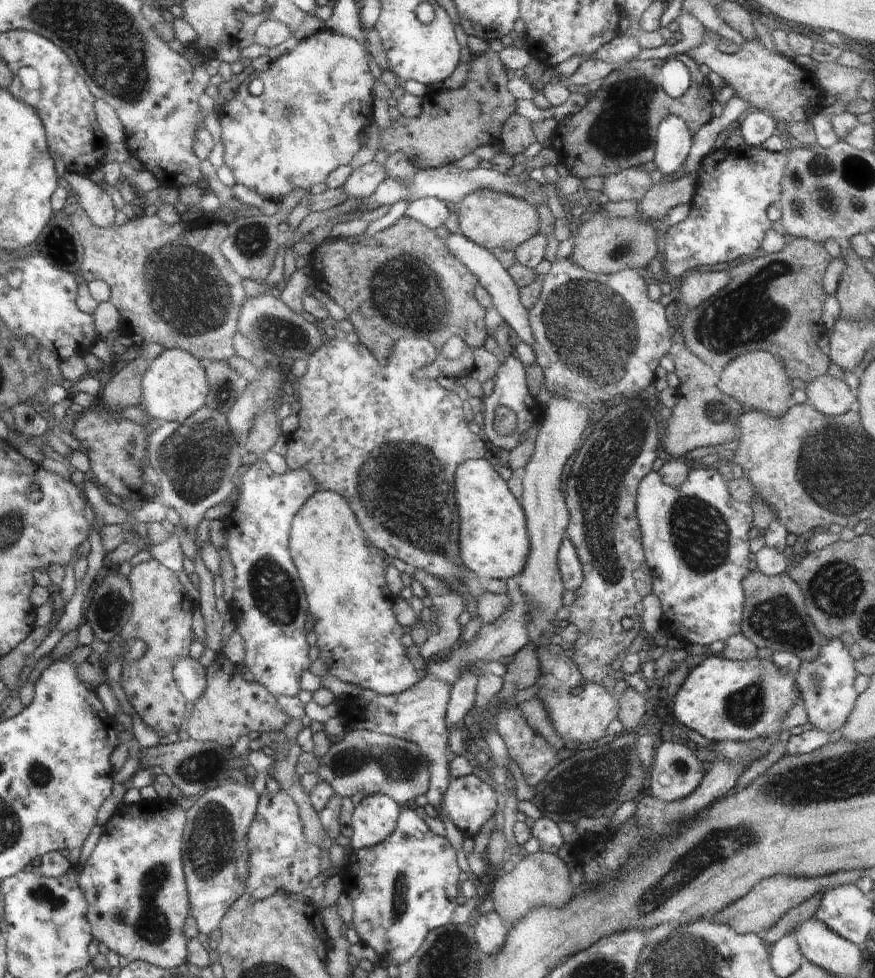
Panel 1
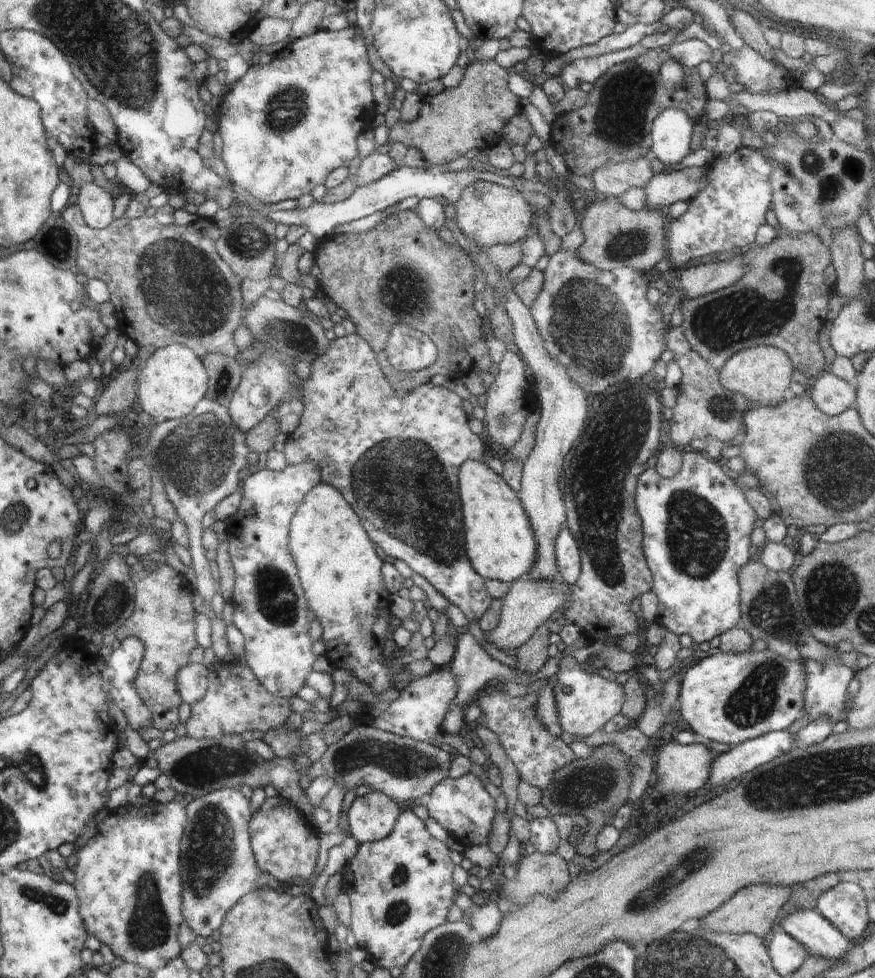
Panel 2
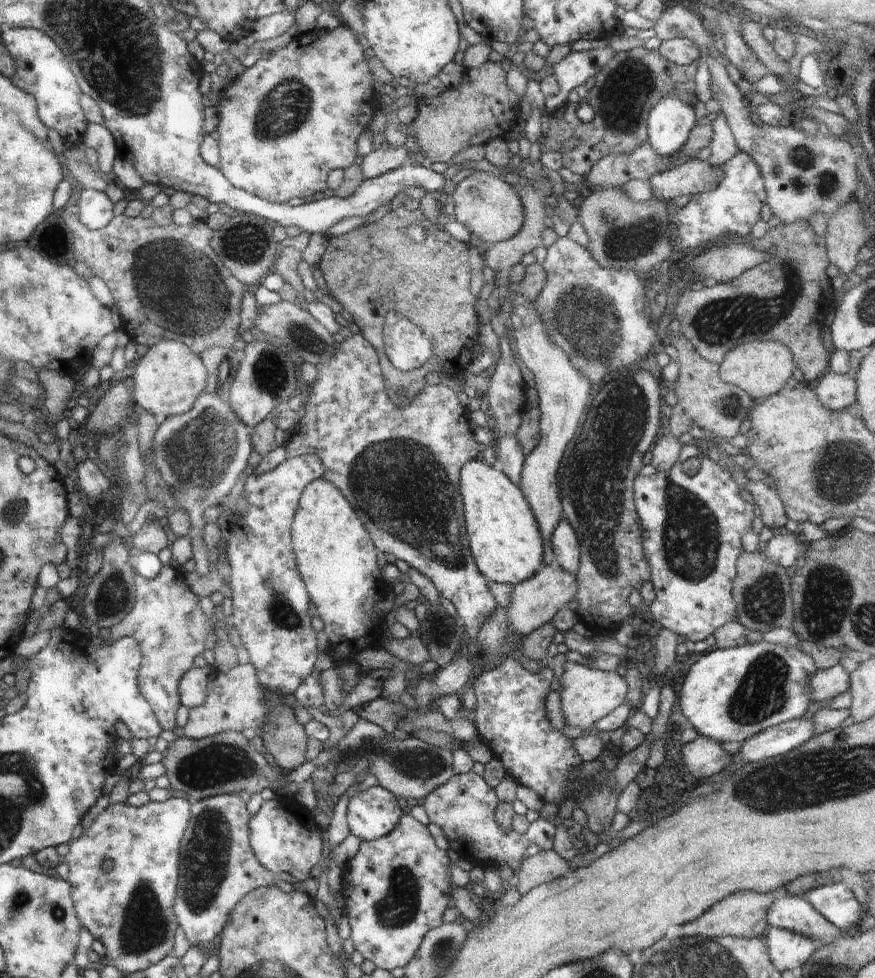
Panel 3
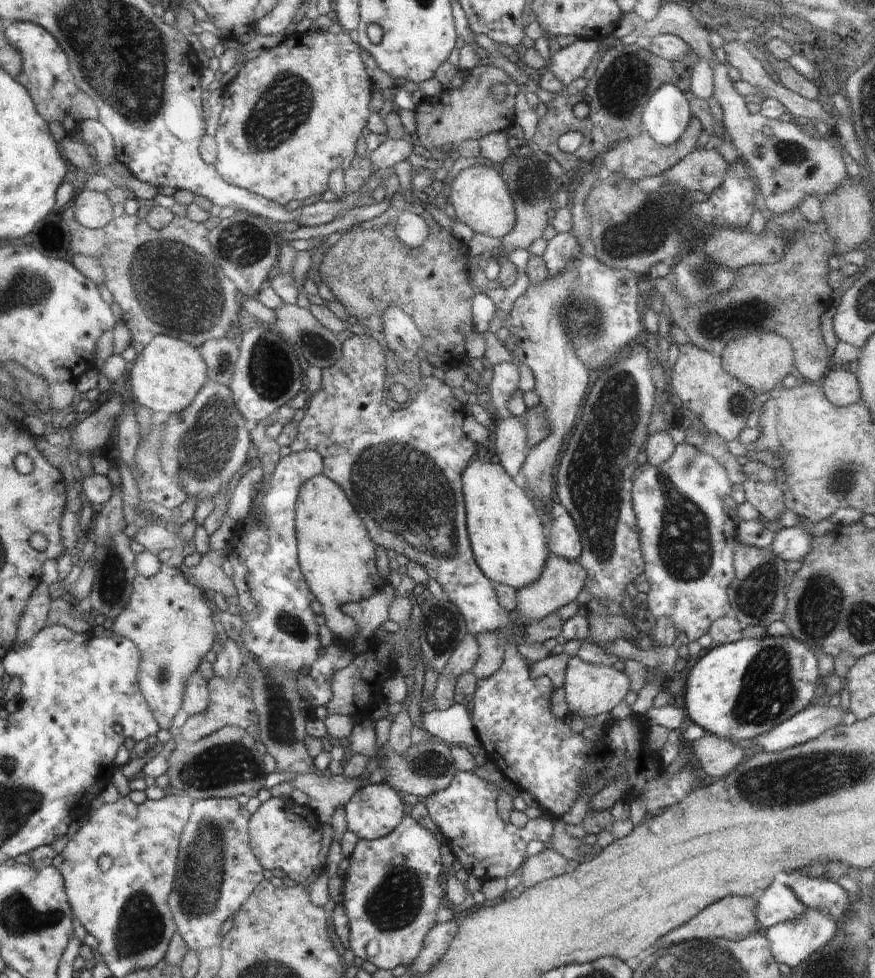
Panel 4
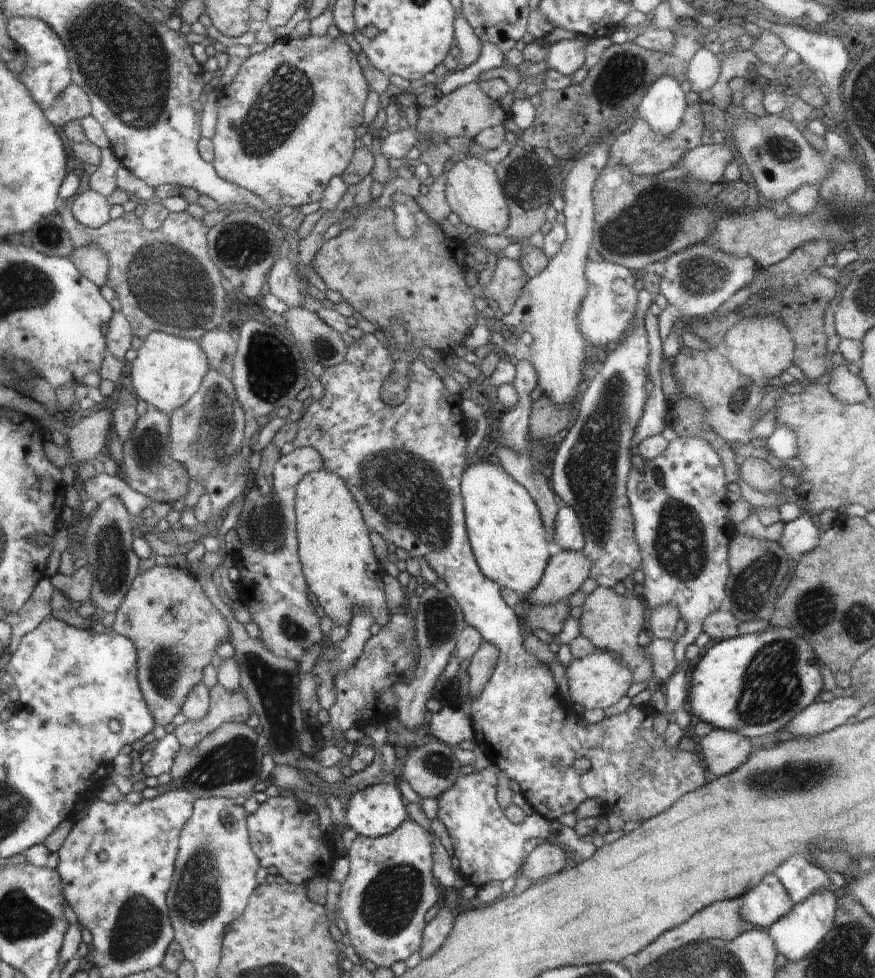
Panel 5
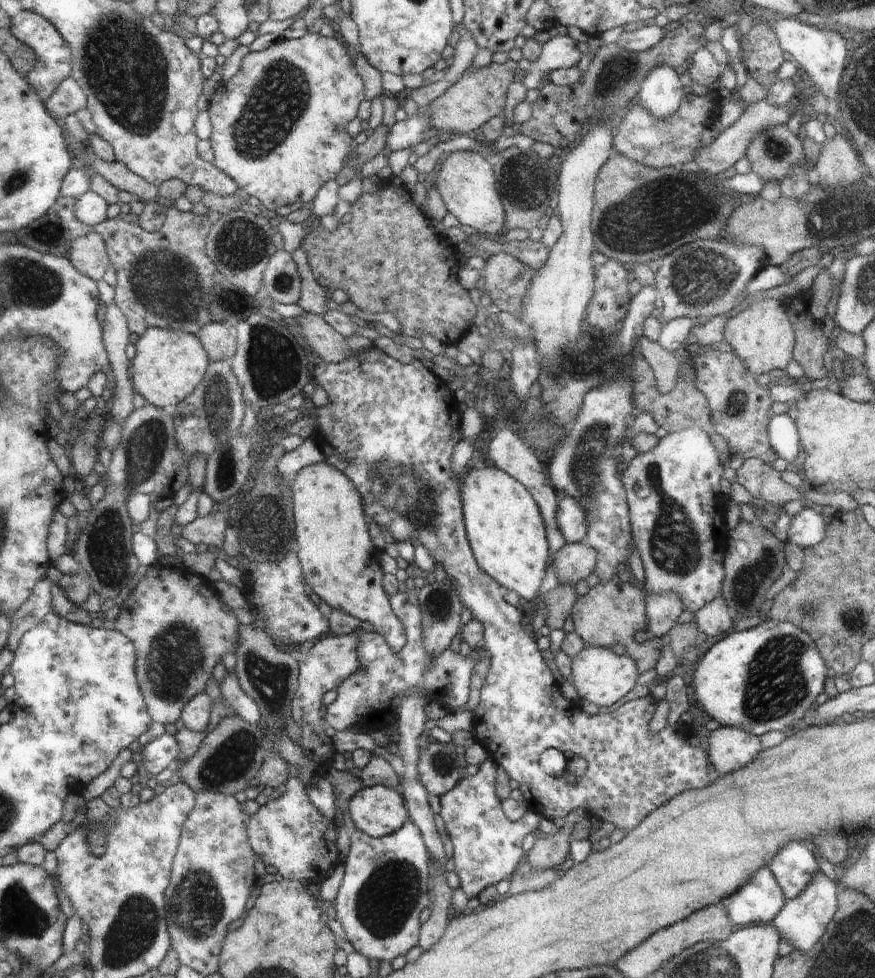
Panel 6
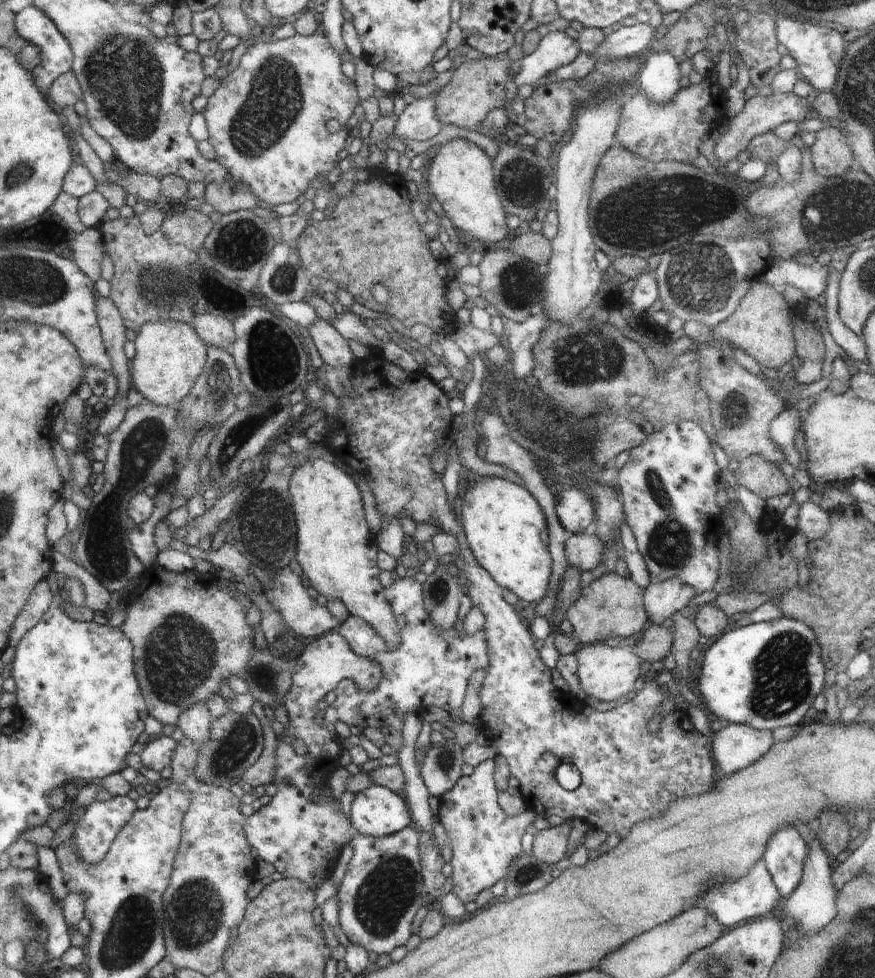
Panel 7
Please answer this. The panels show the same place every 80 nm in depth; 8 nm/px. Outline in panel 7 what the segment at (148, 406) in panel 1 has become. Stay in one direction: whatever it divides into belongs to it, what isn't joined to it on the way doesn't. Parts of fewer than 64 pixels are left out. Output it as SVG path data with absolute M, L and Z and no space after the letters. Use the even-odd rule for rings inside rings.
M164 320L148 322L137 332L136 353L130 361L132 386L155 405L179 406L205 371L206 346L196 330L184 322Z

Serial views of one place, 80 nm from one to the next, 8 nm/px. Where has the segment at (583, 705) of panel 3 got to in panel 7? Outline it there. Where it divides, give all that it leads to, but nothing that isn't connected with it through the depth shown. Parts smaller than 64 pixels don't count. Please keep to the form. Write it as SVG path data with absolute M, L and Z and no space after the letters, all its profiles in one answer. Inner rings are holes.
M594 642L581 645L575 654L578 662L578 679L587 696L602 701L615 701L632 690L640 666L636 662L636 654L630 652L628 647L611 647L603 642Z

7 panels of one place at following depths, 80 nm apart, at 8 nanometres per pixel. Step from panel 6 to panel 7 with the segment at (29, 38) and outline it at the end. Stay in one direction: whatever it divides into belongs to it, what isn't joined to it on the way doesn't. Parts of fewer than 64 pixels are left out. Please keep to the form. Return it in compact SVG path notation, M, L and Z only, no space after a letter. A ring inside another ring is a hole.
M28 6L15 14L17 16L17 31L18 34L27 41L34 43L41 52L41 61L36 68L33 68L34 84L41 90L42 93L48 93L49 88L58 76L72 70L72 46L65 39L65 35L60 31L57 25L54 24L50 17L46 16L45 12L37 9L34 6Z

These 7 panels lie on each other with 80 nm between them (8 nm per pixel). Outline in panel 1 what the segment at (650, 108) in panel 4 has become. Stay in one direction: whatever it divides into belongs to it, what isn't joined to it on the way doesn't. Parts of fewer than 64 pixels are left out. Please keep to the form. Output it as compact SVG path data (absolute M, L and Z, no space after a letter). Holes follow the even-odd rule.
M670 115L659 125L653 161L664 176L672 176L685 163L692 137L687 122L679 116Z

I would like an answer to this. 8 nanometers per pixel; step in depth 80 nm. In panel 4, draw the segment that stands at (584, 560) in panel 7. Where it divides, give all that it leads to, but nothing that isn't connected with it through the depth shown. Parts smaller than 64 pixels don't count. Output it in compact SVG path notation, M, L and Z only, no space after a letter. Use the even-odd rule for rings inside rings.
M549 555L540 578L530 586L517 590L517 605L515 608L524 618L527 618L526 622L544 620L565 604L570 604L570 602L576 600L578 594L585 588L586 579L586 569L578 565L577 562L574 563L573 561L567 561L564 557Z

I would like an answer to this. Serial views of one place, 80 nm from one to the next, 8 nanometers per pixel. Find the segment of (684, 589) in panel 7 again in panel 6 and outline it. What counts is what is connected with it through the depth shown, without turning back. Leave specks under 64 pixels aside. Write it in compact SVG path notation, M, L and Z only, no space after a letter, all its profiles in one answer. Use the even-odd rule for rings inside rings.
M647 592L647 595L645 609L648 628L654 636L661 638L669 634L685 608L681 597L675 592L657 593L656 595Z

